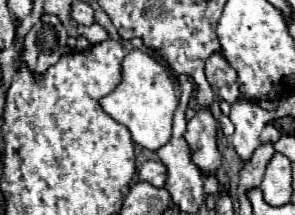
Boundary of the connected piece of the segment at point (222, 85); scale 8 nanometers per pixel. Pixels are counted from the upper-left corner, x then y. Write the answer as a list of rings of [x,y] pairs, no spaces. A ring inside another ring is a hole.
[[[213,54],[207,60],[205,74],[207,74],[207,80],[209,80],[213,92],[221,100],[225,100],[229,104],[235,104],[237,100],[245,98],[243,92],[239,90],[239,82],[237,82],[235,70],[229,66],[229,62],[221,54]]]

